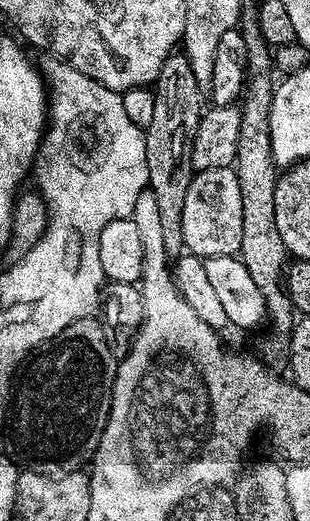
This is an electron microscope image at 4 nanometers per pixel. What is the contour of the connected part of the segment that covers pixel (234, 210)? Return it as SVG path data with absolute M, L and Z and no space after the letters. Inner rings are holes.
M232 166L193 173L186 204L182 208L182 236L187 253L200 258L230 258L240 253L242 244L242 192Z

